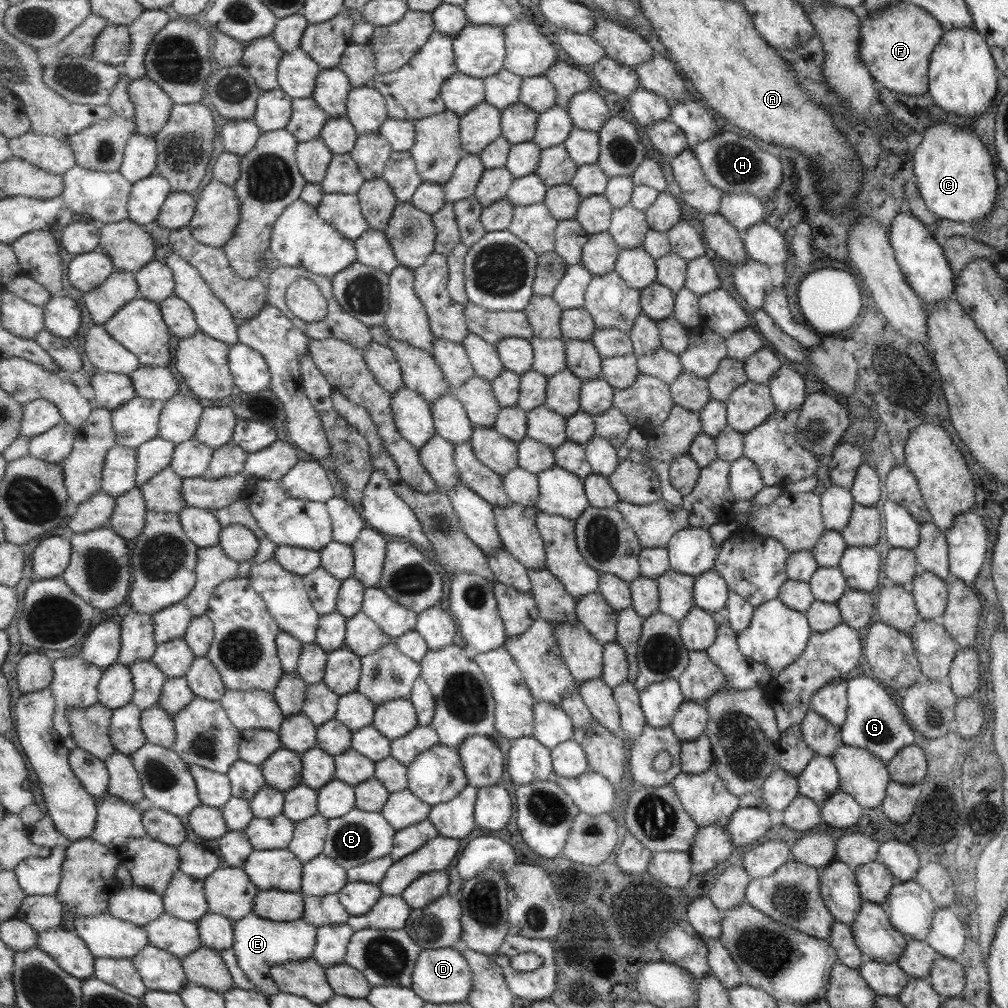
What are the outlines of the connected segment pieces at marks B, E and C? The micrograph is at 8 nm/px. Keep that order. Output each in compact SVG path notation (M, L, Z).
M355 808L348 815L330 819L329 826L324 853L348 870L390 855L395 848L397 830L380 812Z
M254 913L245 919L235 922L234 949L241 970L263 995L271 996L279 993L277 984L269 976L269 970L283 964L308 959L314 956L319 938L319 930L304 919L295 921L273 921Z
M933 123L921 136L910 158L914 184L925 206L939 219L981 225L992 211L997 183L991 156L979 137L967 128Z

